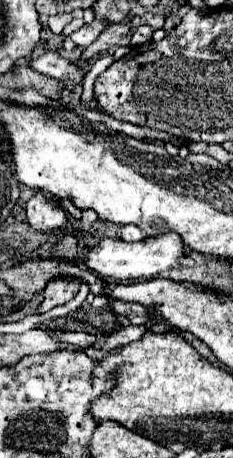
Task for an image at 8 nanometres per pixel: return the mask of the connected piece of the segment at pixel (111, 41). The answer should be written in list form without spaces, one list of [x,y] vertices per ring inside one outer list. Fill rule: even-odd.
[[[126,21],[126,23],[118,23],[118,25],[108,25],[108,27],[98,35],[98,39],[82,51],[82,57],[80,57],[80,59],[82,59],[84,63],[88,63],[88,61],[92,61],[92,59],[96,59],[96,57],[106,55],[112,47],[116,47],[116,45],[122,43],[122,39],[128,35],[128,31],[130,31],[128,21]]]

